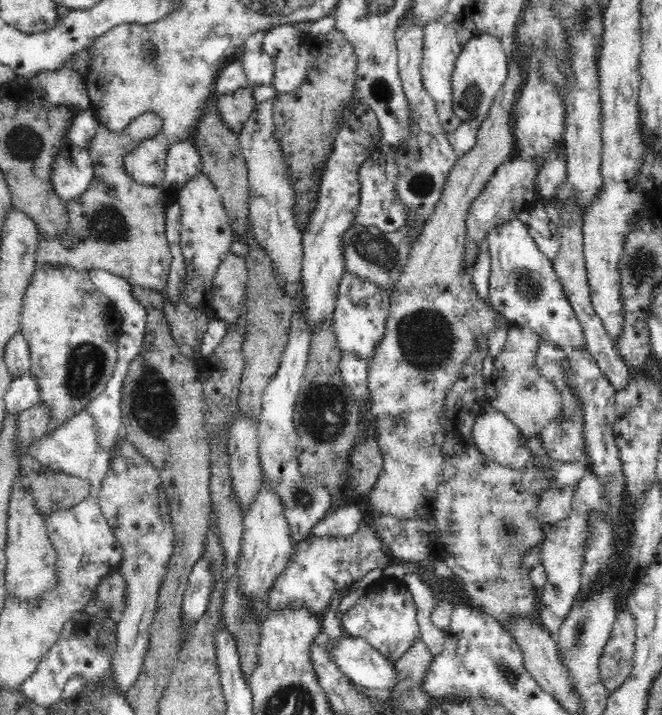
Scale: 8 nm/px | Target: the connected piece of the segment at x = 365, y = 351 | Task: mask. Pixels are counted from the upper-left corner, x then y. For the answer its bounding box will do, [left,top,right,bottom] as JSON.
[332,271,391,360]

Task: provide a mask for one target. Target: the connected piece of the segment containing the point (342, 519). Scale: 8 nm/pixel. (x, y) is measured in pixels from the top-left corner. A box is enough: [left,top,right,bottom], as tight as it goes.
[312,506,362,537]

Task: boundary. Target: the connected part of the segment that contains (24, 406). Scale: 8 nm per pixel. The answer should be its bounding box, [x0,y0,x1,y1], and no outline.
[5,371,39,414]

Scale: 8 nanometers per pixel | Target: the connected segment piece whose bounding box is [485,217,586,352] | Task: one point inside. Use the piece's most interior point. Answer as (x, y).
(523, 285)

